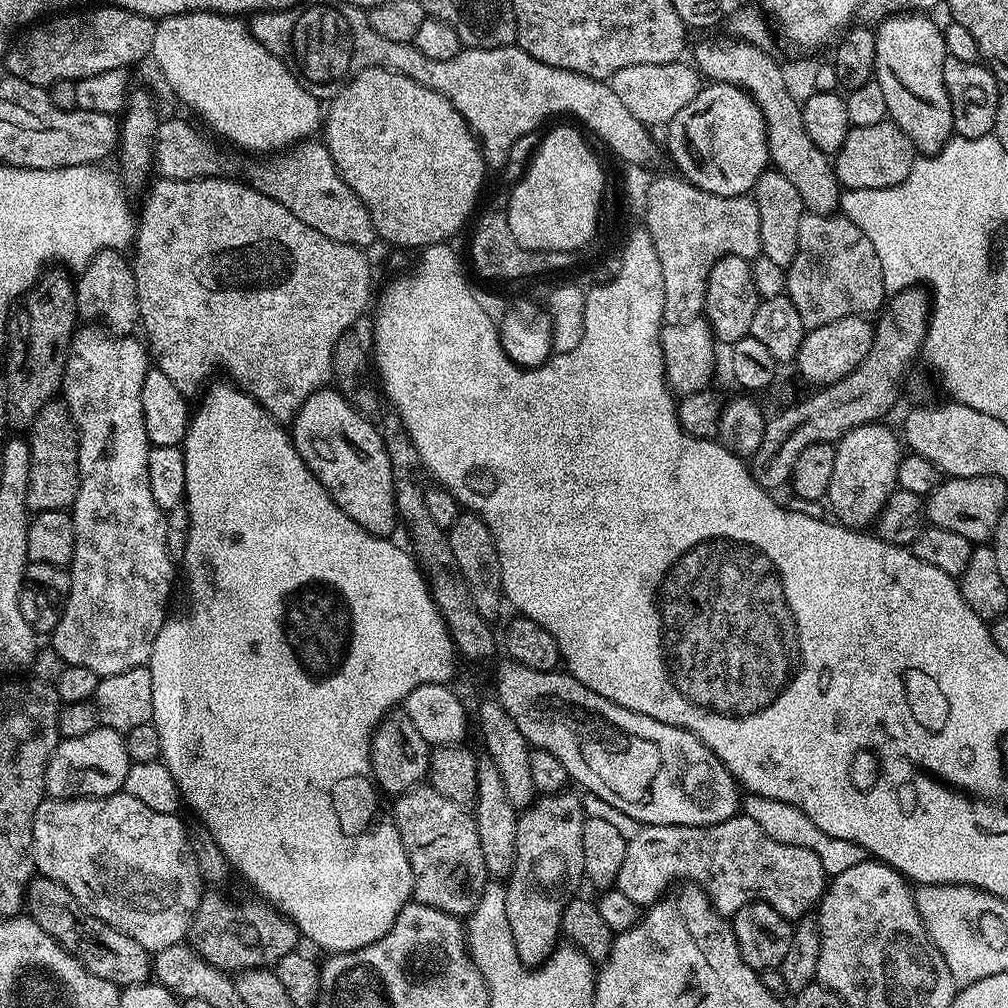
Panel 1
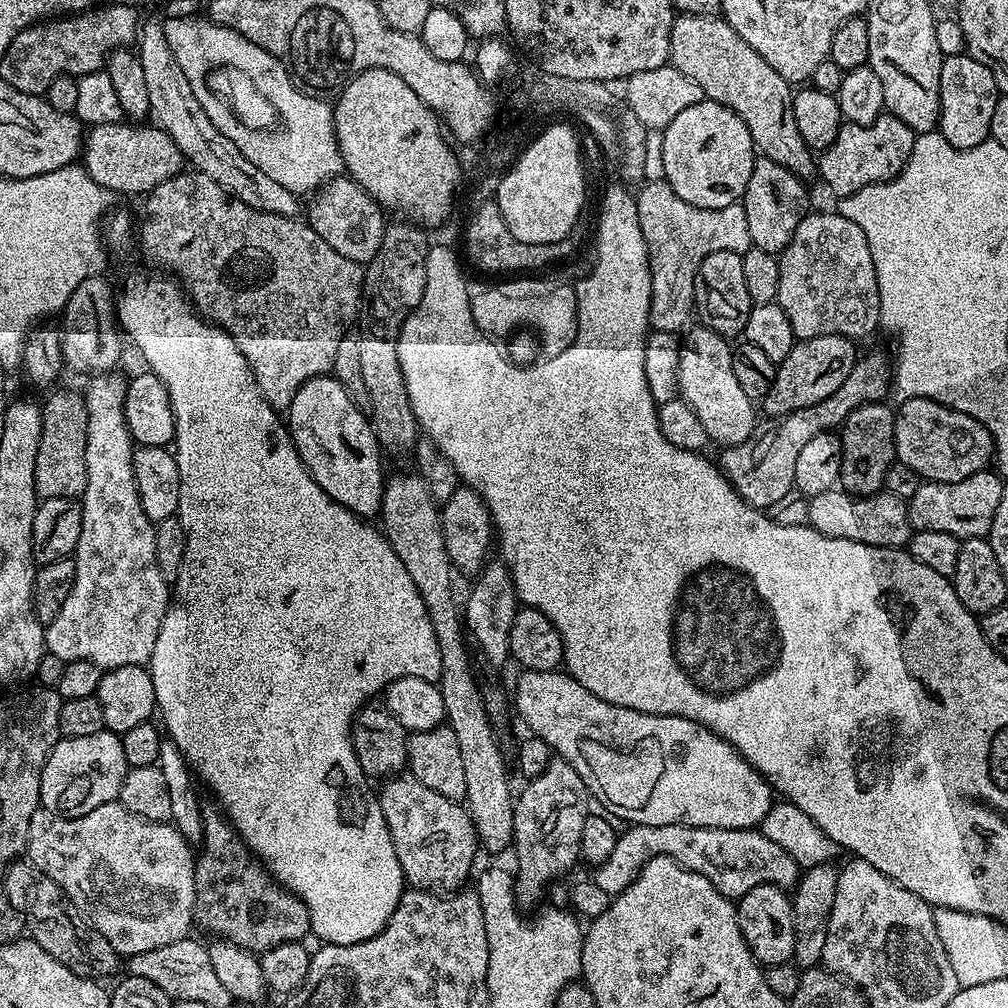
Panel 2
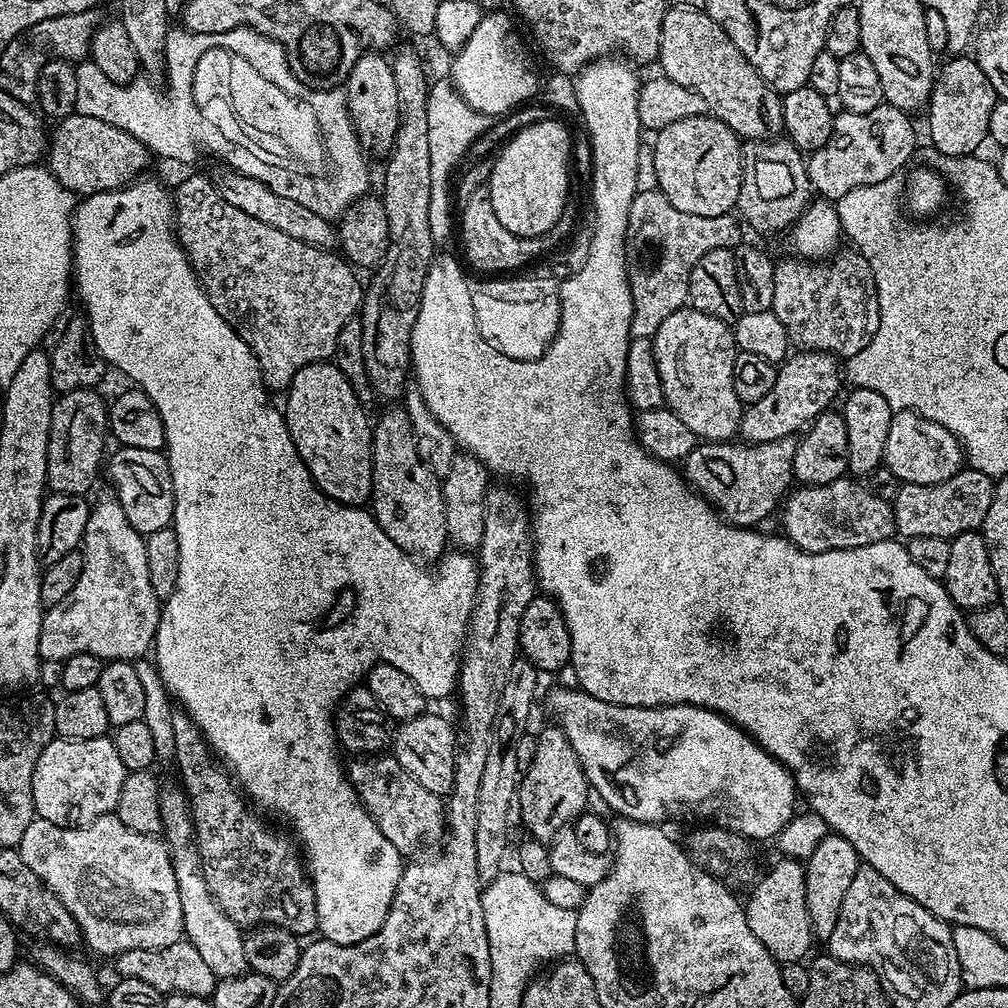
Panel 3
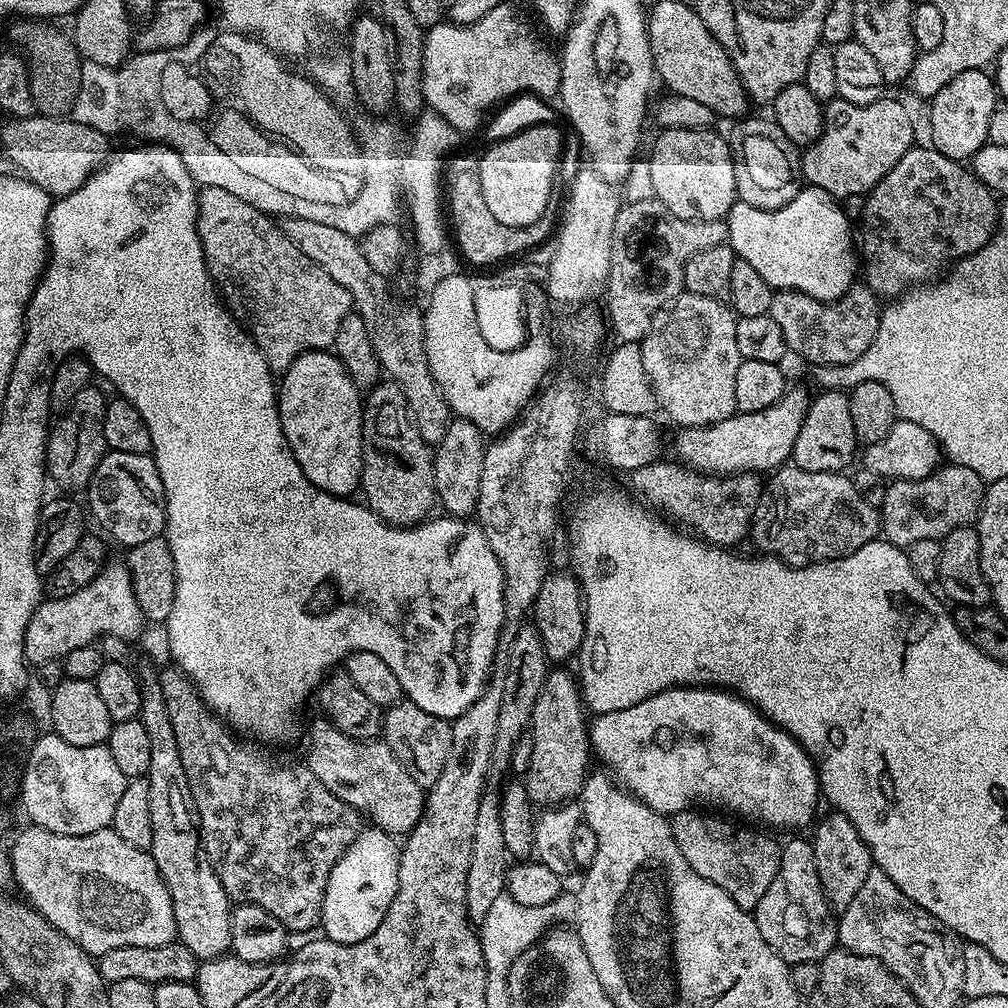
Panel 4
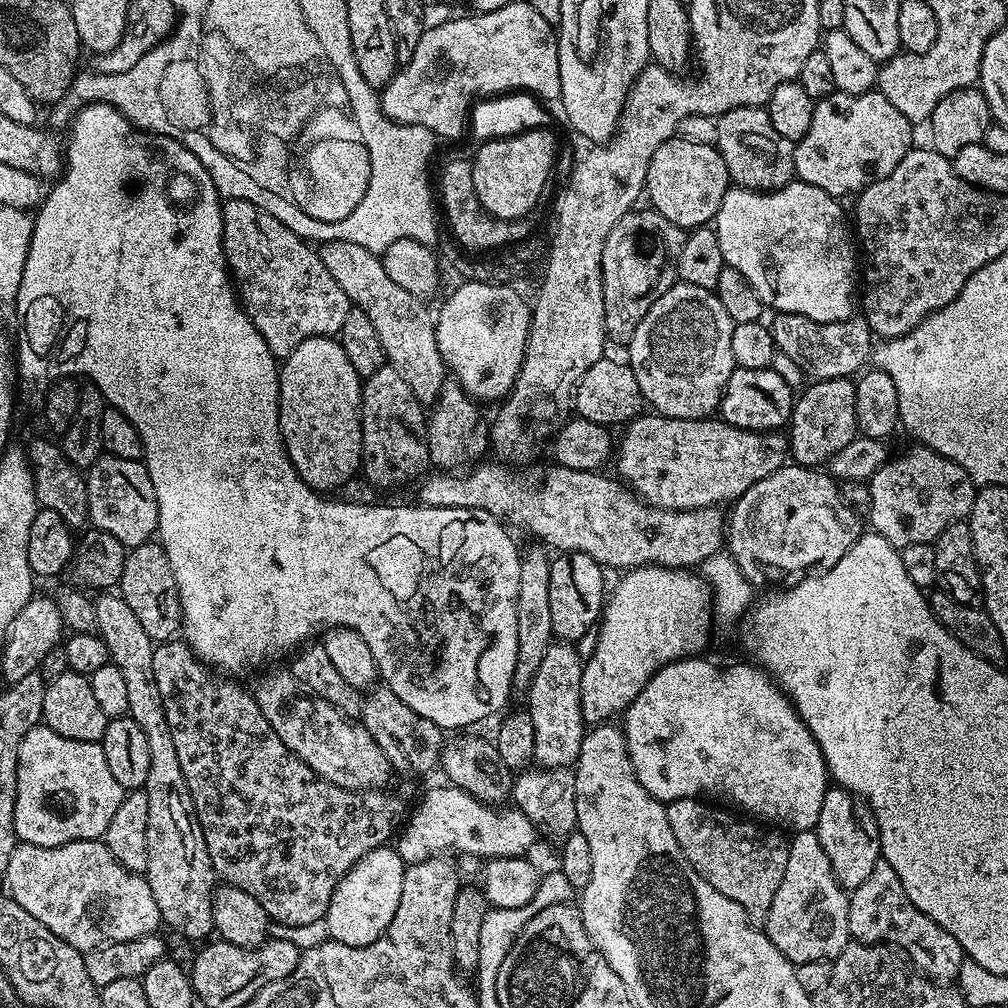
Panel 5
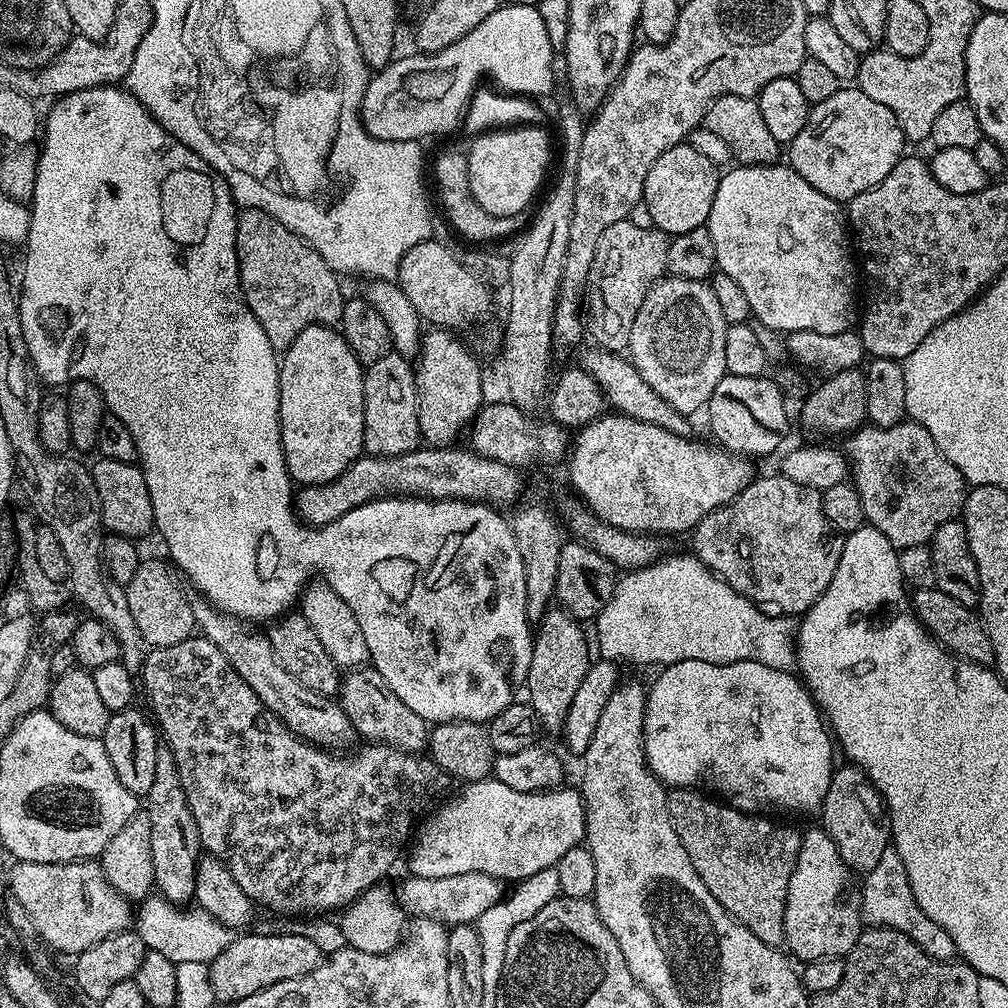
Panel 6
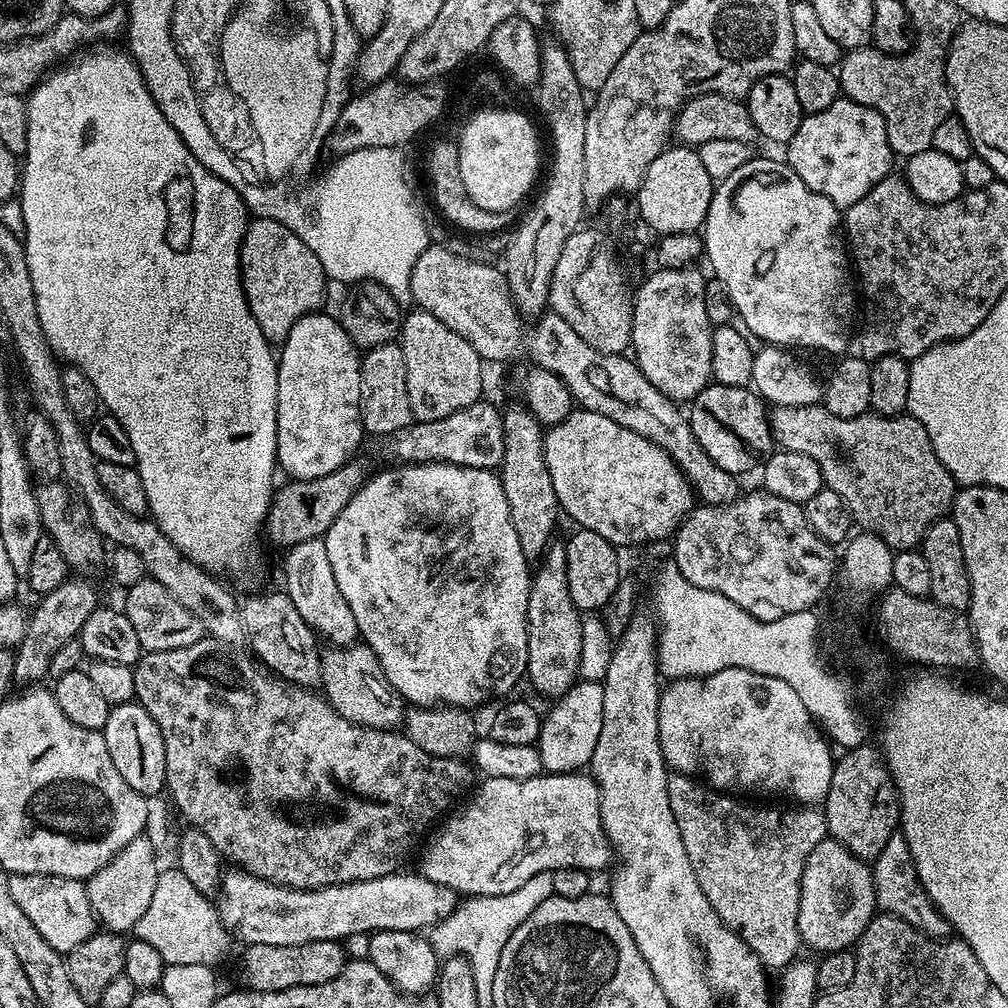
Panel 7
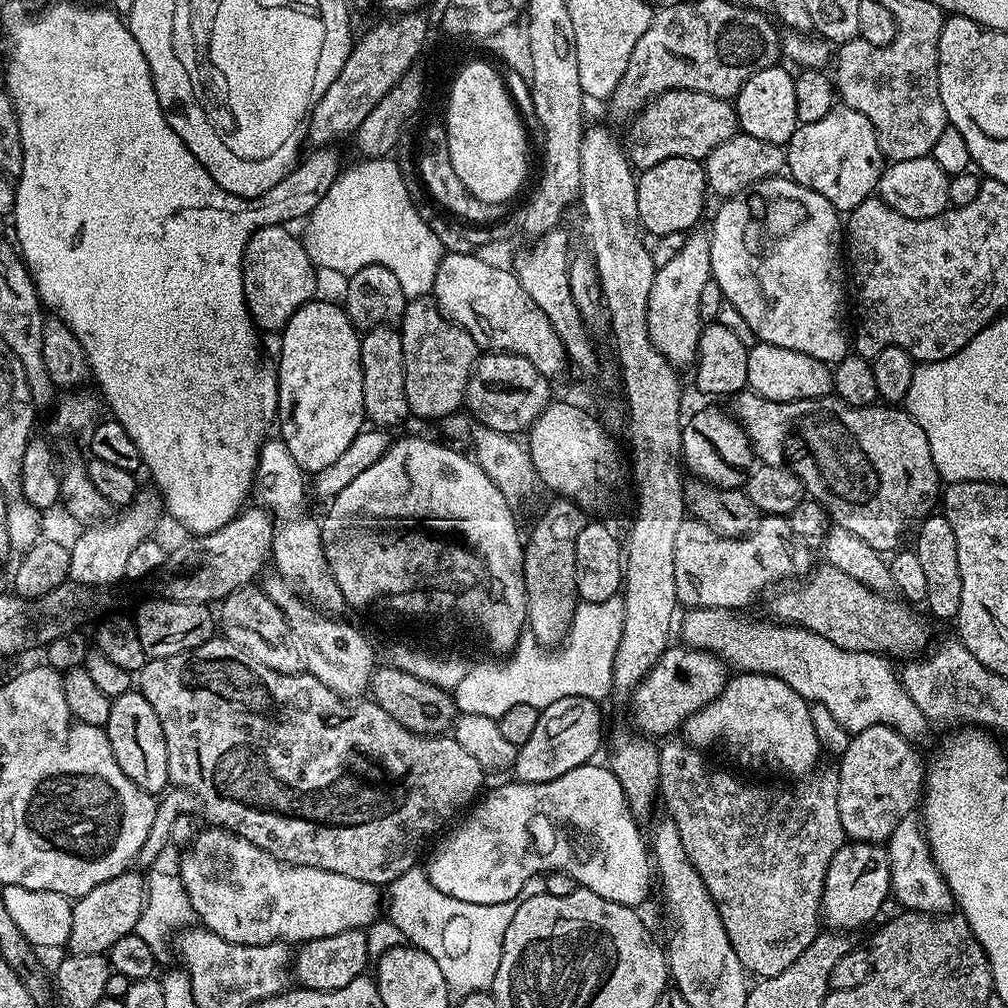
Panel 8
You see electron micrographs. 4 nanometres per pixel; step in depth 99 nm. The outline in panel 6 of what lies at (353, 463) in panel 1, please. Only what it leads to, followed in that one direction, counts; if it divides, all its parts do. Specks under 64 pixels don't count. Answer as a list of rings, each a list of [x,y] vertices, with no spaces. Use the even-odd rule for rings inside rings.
[[[315,324],[283,353],[280,366],[280,441],[288,475],[297,485],[325,484],[364,452],[364,368],[335,327]]]

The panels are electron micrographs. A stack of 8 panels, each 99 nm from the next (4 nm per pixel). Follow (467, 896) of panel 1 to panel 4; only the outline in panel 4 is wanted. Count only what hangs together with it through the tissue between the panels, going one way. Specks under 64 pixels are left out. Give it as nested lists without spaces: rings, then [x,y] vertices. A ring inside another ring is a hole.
[[[327,718],[319,719],[308,728],[306,766],[312,771],[314,778],[318,778],[318,782],[322,782],[322,786],[326,786],[326,790],[330,790],[330,794],[342,798],[342,802],[346,802],[356,809],[361,817],[368,819],[369,816],[372,819],[369,821],[375,827],[388,833],[389,836],[400,838],[411,832],[423,817],[426,792],[418,782],[414,782],[414,778],[410,778],[410,774],[406,774],[406,770],[398,762],[398,758],[392,753],[390,746],[379,739],[355,740],[342,734],[342,730],[338,730]]]

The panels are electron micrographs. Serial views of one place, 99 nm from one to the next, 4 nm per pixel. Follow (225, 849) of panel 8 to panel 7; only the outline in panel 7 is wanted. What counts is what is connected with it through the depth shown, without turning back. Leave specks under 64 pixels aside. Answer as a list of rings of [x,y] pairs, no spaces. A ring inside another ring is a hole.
[[[243,870],[225,871],[219,884],[216,907],[227,931],[241,940],[241,945],[302,946],[306,942],[323,940],[347,941],[347,936],[360,936],[374,932],[415,932],[431,929],[432,925],[445,920],[456,908],[458,894],[438,882],[430,882],[425,876],[403,876],[397,870],[390,876],[370,878],[362,882],[335,884],[325,888],[283,888],[271,884]]]

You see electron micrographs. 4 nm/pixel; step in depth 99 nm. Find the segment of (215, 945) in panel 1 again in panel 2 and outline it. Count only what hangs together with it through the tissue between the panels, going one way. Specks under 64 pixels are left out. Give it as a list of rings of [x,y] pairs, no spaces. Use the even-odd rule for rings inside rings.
[[[205,807],[204,842],[202,853],[195,857],[194,890],[197,925],[209,928],[213,937],[228,940],[234,946],[257,954],[282,946],[286,942],[300,942],[312,930],[310,914],[299,896],[278,883],[271,872],[260,863],[246,842],[236,833],[236,827],[219,807]]]

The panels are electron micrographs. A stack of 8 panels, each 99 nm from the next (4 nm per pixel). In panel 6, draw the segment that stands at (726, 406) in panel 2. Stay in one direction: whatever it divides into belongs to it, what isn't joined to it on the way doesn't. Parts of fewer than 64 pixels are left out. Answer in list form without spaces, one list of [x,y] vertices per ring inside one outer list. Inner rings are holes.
[[[669,275],[659,280],[646,294],[626,352],[632,365],[674,410],[693,414],[705,407],[714,394],[714,386],[728,375],[726,370],[726,318],[714,298],[711,283]]]

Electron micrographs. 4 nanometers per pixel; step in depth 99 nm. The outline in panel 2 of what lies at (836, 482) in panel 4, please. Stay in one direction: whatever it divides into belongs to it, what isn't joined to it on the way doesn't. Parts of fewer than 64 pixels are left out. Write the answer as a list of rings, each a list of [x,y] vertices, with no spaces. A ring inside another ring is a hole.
[[[839,487],[826,490],[807,501],[808,527],[830,538],[846,538],[850,542],[862,542],[879,548],[904,548],[913,534],[908,501],[883,490],[869,496],[853,496]]]

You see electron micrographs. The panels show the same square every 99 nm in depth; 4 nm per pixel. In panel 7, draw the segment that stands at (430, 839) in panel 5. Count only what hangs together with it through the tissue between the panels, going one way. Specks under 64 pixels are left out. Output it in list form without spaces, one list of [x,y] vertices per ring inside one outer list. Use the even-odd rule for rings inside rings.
[[[562,772],[531,776],[525,780],[490,776],[481,781],[480,789],[478,784],[471,793],[472,801],[461,812],[453,811],[435,829],[436,837],[429,842],[418,868],[419,875],[425,876],[430,882],[438,882],[468,898],[497,896],[518,890],[522,882],[534,878],[534,874],[539,872],[553,873],[558,868],[580,868],[591,873],[592,868],[604,868],[608,863],[613,863],[614,853],[600,817],[600,791],[591,775]]]

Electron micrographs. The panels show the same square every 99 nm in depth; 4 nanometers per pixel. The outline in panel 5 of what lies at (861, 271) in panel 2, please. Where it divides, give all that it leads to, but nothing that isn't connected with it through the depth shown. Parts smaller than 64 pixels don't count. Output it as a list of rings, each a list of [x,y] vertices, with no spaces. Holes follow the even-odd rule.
[[[777,312],[771,318],[770,327],[776,350],[786,354],[786,358],[794,361],[805,377],[812,376],[808,378],[813,381],[855,377],[873,355],[874,337],[863,315],[853,314],[842,322],[814,322],[789,312]]]

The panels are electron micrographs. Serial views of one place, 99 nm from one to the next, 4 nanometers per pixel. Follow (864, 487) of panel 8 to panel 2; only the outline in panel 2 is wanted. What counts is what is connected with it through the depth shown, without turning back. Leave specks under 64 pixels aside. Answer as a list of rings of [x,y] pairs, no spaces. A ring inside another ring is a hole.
[[[992,470],[970,474],[970,478],[962,478],[962,482],[917,483],[914,494],[908,499],[912,527],[917,532],[942,530],[945,534],[959,536],[961,541],[975,536],[987,537],[994,522],[994,513],[998,510],[998,502],[1002,502],[1004,483],[1005,481]]]

